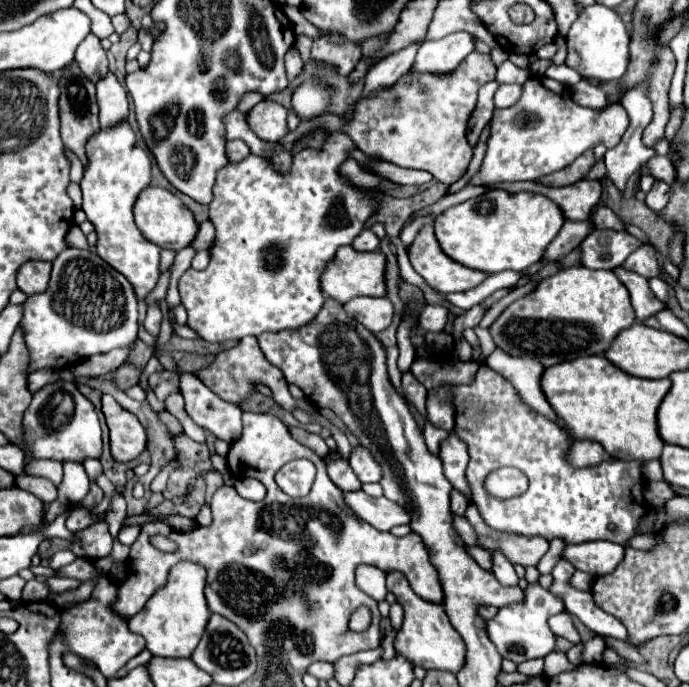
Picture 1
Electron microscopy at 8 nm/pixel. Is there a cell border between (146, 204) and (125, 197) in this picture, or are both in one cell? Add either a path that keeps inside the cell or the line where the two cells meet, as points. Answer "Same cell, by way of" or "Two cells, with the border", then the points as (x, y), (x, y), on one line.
Two cells, with the border (151, 186), (148, 186), (138, 196), (134, 204), (133, 213), (136, 226), (144, 235), (144, 238), (157, 244), (161, 249)

